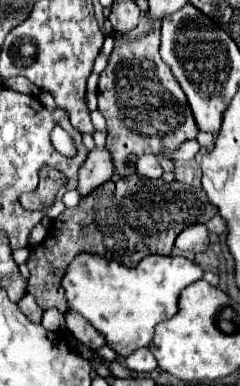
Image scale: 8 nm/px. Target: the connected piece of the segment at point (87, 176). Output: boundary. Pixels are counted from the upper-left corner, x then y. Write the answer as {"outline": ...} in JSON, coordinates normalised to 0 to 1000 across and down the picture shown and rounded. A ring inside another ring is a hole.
{"outline":[[[392,383],[358,420],[333,435],[325,451],[325,492],[342,508],[375,503],[392,487],[408,487],[417,477],[433,477],[442,466],[458,466],[475,451],[475,425],[458,409],[458,389],[442,383]]]}

